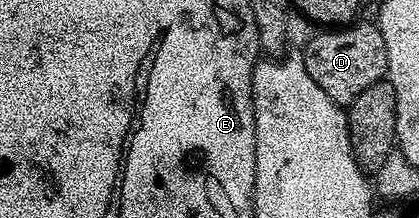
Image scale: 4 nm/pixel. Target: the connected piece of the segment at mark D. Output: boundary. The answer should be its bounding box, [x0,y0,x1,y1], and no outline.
[301,24,388,108]

